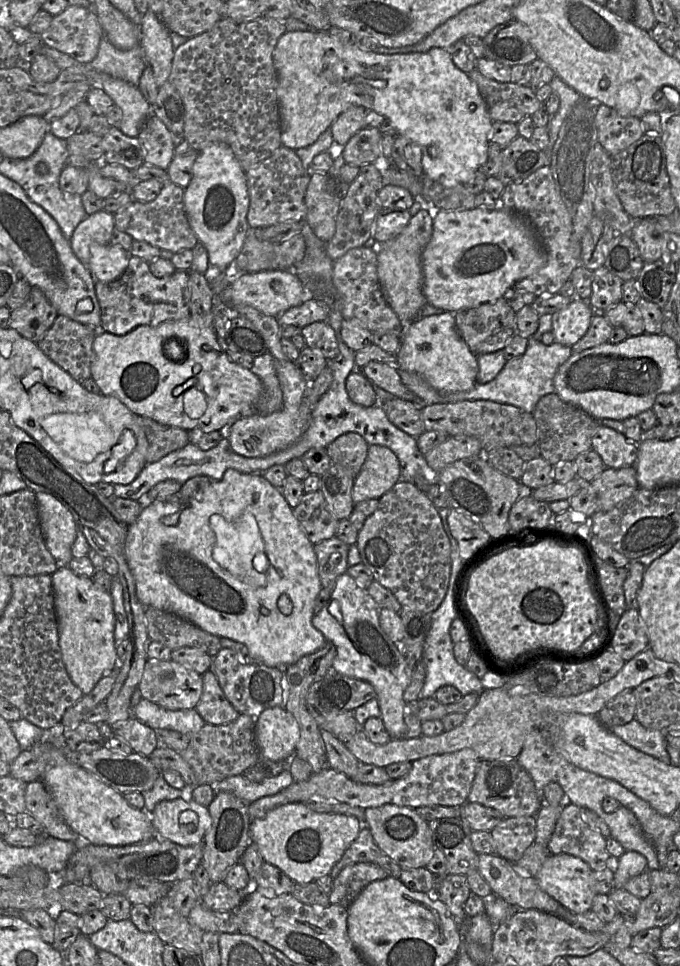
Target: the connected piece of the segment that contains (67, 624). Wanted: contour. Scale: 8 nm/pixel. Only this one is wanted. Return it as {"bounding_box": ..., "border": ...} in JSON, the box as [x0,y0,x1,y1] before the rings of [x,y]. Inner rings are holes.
{"bounding_box":[51,566,118,695],"border":[[[59,566],[51,578],[62,660],[72,682],[87,695],[104,675],[116,670],[118,666],[113,600],[109,591],[99,588],[92,578],[77,575],[67,566]]]}

